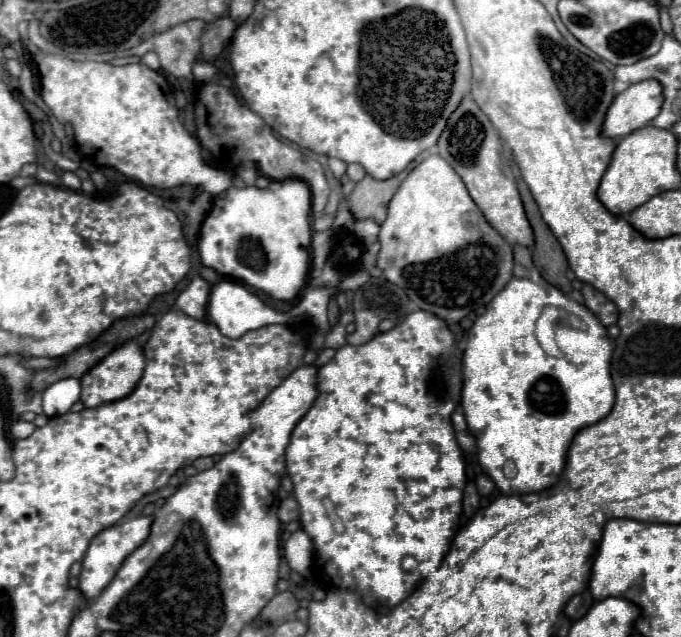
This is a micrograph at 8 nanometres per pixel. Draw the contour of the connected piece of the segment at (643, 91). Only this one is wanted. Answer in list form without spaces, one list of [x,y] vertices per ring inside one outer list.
[[[641,81],[619,93],[605,113],[601,135],[621,139],[635,129],[645,127],[661,109],[661,89],[657,81]]]

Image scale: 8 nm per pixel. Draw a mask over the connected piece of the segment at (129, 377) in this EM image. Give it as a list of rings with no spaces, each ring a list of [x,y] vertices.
[[[131,339],[121,343],[119,347],[115,347],[115,351],[111,351],[107,357],[103,357],[95,367],[91,367],[83,377],[81,377],[81,401],[85,403],[85,407],[97,407],[101,403],[109,403],[109,401],[117,401],[123,399],[127,393],[131,393],[131,389],[137,385],[139,377],[143,375],[143,365],[145,365],[145,357],[143,357],[143,349],[141,345]]]

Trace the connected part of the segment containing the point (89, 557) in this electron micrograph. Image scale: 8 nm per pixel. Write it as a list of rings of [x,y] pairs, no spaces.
[[[135,517],[123,523],[117,523],[113,527],[107,527],[91,541],[83,557],[83,569],[79,575],[79,591],[87,601],[95,599],[103,591],[103,585],[107,585],[111,577],[115,577],[115,569],[119,569],[119,561],[123,561],[123,557],[127,557],[127,553],[131,553],[131,549],[135,549],[135,545],[139,545],[143,537],[147,537],[149,527],[151,527],[151,517]]]

